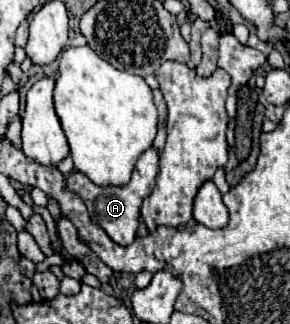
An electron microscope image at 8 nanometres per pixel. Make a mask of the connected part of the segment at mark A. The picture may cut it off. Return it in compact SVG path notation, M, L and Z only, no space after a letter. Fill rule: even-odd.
M148 148L136 162L134 166L134 174L132 180L126 186L114 188L114 186L96 186L92 184L84 174L80 174L78 170L72 170L66 176L66 188L72 190L74 194L78 194L90 214L90 220L100 226L116 244L120 246L128 246L136 240L136 230L140 224L140 206L142 200L152 192L154 184L156 184L156 174L158 174L158 152L154 148Z

